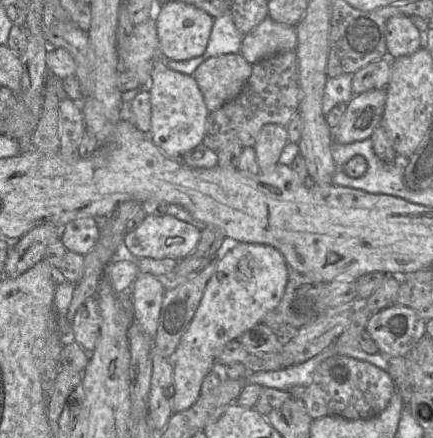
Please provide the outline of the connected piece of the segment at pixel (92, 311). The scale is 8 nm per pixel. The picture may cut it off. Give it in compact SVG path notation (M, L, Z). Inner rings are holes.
M96 297L87 298L77 309L73 319L74 341L83 350L92 352L99 339L101 316Z

